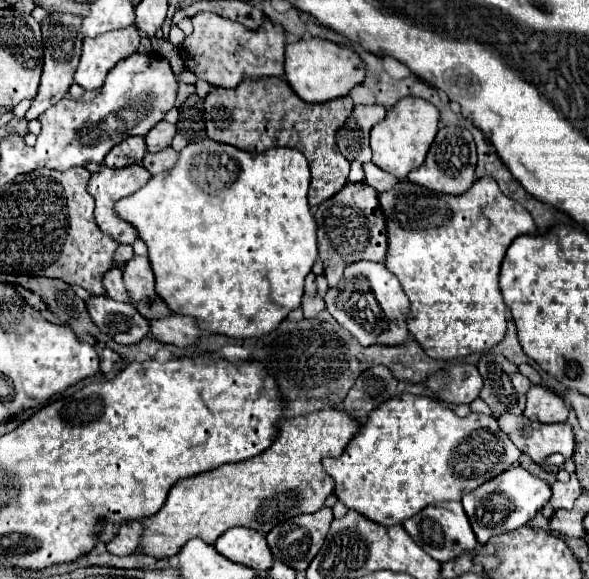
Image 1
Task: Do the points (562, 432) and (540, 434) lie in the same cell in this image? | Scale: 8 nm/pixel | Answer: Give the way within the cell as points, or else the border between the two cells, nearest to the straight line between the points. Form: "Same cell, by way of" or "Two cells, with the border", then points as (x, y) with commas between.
Same cell, by way of (551, 430), (543, 442), (538, 438)

